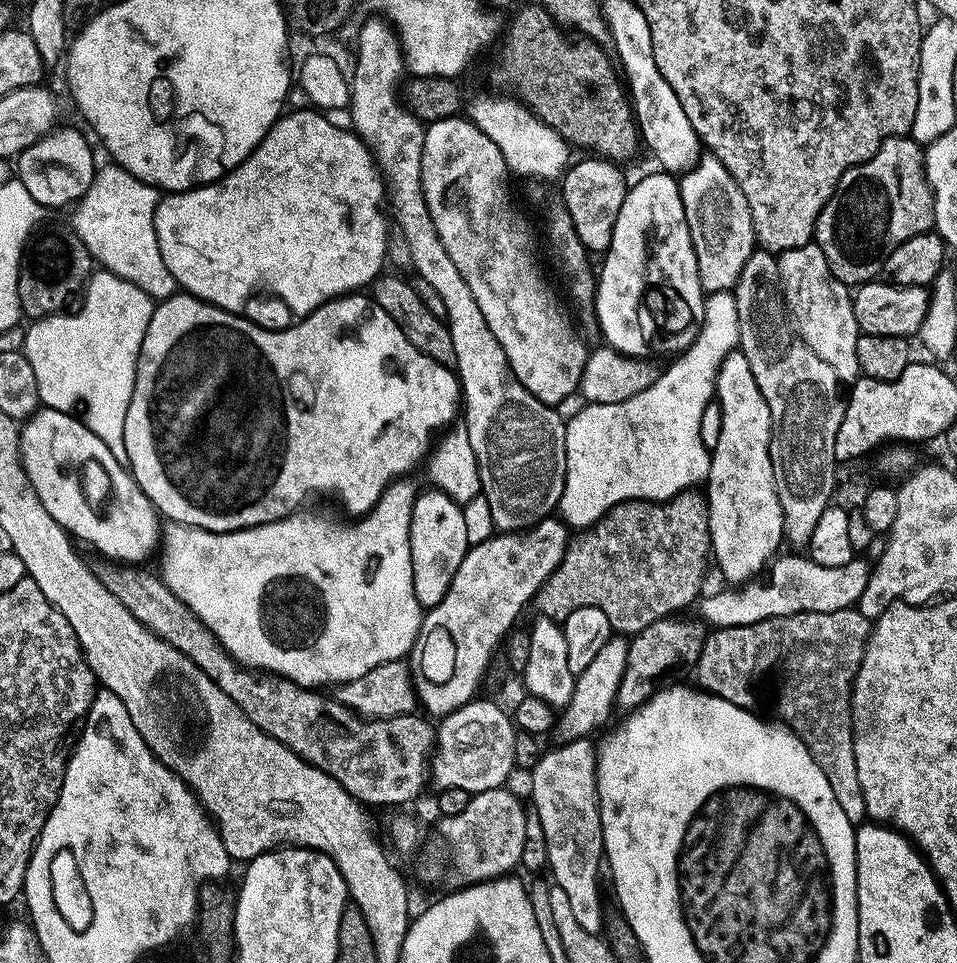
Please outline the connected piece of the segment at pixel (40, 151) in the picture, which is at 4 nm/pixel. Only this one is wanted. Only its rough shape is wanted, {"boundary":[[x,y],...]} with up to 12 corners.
{"boundary":[[53,131],[18,157],[45,210],[80,202],[98,173],[91,142]]}

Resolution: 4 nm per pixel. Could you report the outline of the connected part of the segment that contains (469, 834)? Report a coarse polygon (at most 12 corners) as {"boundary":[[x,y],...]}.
{"boundary":[[503,788],[442,818],[463,887],[522,865],[528,810]]}

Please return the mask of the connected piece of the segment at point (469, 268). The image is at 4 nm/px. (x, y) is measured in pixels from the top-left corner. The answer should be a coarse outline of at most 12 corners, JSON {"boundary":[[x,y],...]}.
{"boundary":[[427,125],[442,244],[518,382],[561,406],[590,348],[540,273],[502,150]]}

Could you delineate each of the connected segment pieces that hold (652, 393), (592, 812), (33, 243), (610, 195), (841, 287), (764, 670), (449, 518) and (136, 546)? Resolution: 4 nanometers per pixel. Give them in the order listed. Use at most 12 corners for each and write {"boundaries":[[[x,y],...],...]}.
{"boundaries":[[[731,291],[648,390],[567,421],[558,509],[587,530],[707,481],[702,420],[740,347]],[[591,739],[545,751],[534,811],[555,887],[582,930],[606,928]],[[71,227],[28,241],[18,294],[29,321],[59,316],[94,275]],[[599,158],[573,163],[562,195],[589,253],[612,247],[630,184]],[[819,245],[781,255],[803,341],[838,374],[861,377],[849,285]],[[859,610],[707,637],[709,694],[757,692],[838,806],[868,820],[852,692],[873,627]],[[417,495],[414,594],[431,610],[450,594],[469,545],[464,509]],[[68,412],[23,425],[46,514],[105,561],[144,566],[161,517]]]}

